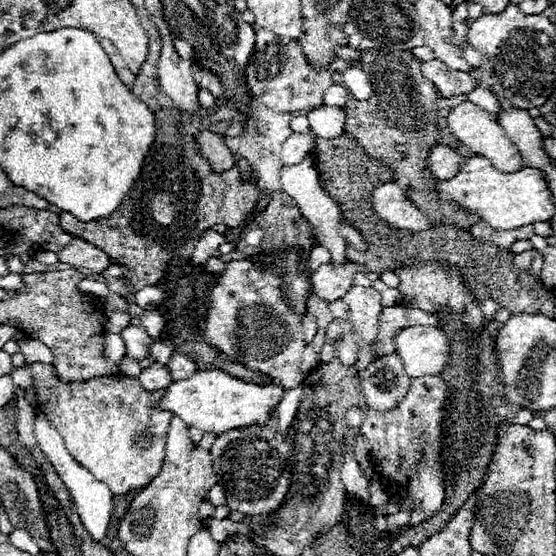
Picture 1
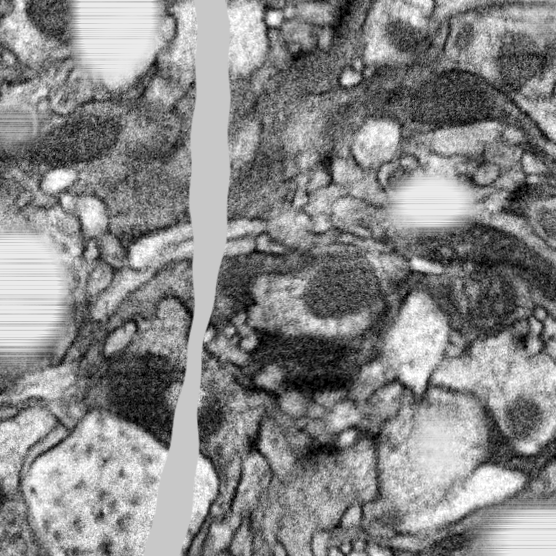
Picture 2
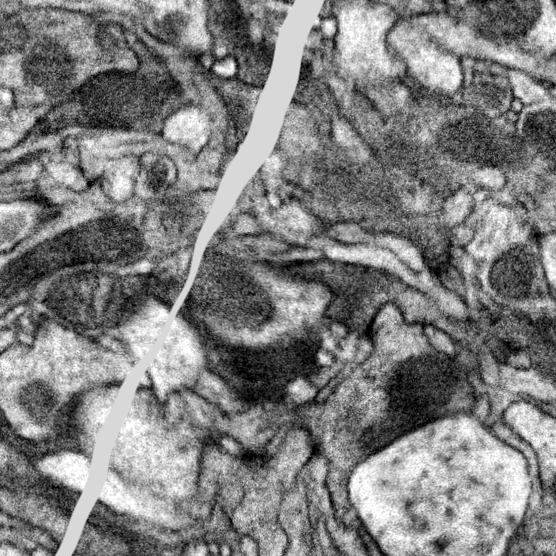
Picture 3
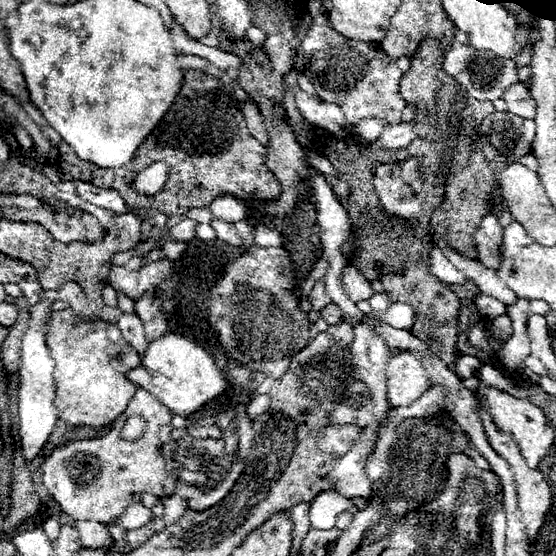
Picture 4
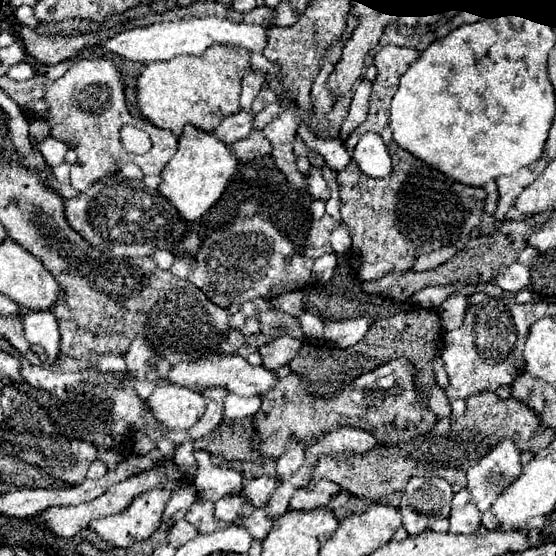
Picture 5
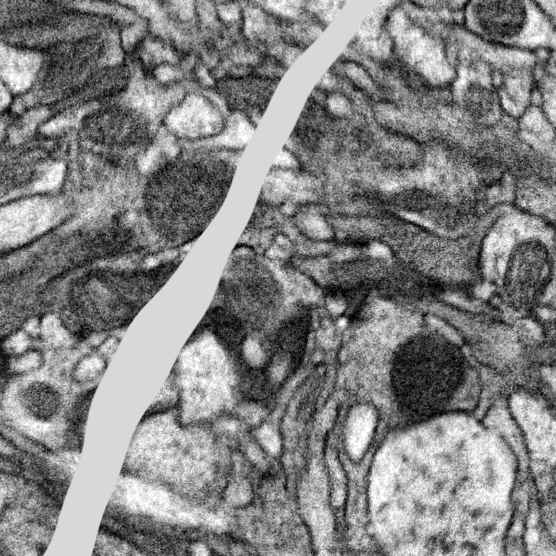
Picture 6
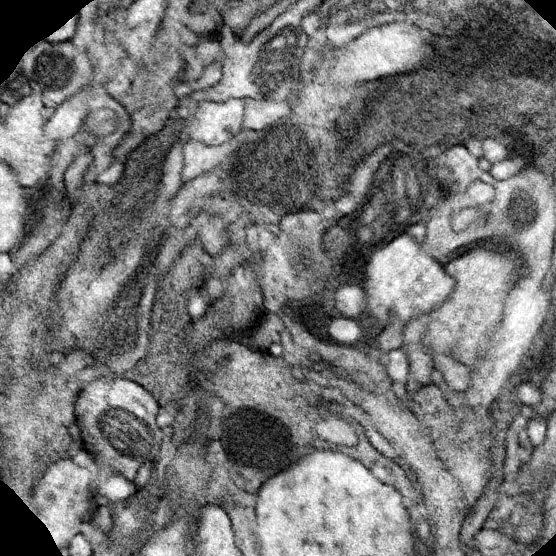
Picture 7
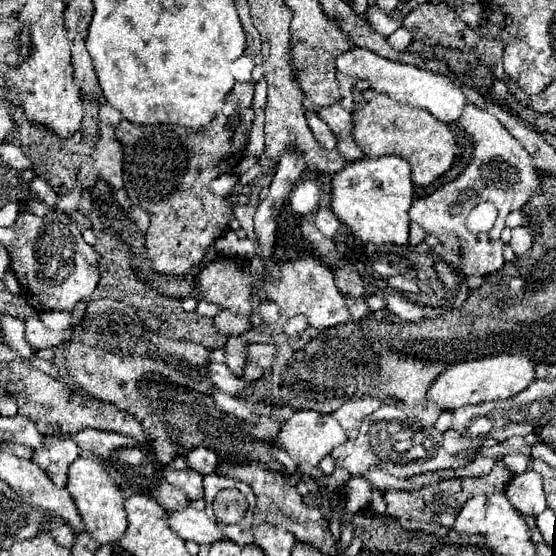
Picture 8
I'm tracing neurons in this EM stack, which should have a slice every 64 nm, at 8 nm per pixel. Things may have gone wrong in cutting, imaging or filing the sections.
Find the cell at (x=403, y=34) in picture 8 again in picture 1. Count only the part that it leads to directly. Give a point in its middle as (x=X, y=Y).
(x=0, y=392)

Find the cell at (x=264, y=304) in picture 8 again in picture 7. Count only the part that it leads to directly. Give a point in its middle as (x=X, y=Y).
(x=253, y=243)

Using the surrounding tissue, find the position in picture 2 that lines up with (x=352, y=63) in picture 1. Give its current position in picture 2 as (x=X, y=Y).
(x=43, y=181)

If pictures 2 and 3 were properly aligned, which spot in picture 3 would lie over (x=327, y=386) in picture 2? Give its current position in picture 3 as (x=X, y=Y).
(x=250, y=399)

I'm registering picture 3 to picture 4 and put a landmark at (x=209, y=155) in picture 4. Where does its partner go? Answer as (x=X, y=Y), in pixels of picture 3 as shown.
(x=397, y=373)

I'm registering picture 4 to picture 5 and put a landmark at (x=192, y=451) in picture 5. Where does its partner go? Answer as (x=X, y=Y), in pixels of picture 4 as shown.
(x=450, y=364)

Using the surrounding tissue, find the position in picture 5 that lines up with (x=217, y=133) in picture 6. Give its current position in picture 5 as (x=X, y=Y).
(x=207, y=398)

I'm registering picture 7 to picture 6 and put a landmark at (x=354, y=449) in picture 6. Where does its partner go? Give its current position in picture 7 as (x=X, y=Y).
(x=349, y=435)

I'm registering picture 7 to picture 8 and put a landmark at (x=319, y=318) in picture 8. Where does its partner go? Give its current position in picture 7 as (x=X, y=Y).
(x=289, y=224)

